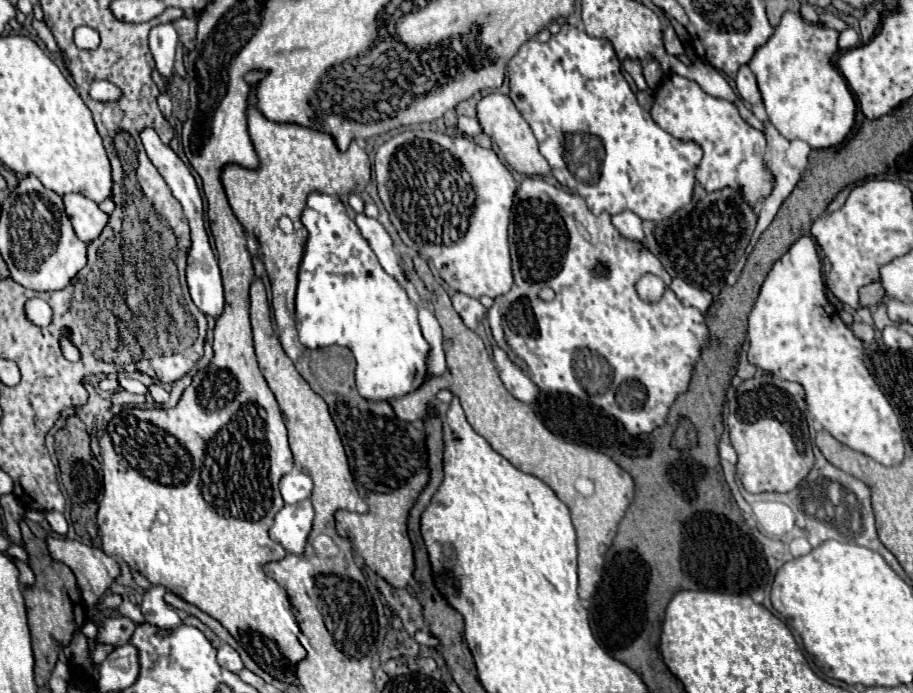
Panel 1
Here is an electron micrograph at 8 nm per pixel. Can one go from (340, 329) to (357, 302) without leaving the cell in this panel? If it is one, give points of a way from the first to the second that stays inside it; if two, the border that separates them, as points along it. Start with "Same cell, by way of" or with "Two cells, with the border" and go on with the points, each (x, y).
Same cell, by way of (338, 319)

